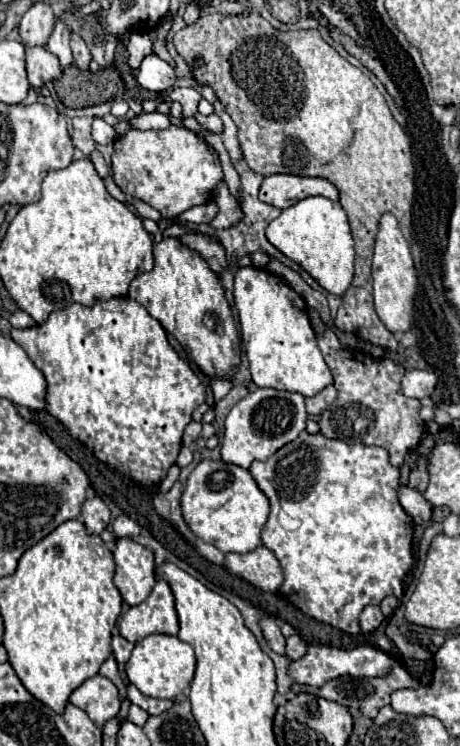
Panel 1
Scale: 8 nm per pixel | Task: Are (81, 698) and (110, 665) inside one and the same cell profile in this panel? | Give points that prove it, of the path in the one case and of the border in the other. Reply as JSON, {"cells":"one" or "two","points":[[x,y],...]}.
{"cells":"two","points":[[99,673],[101,676],[109,678],[115,684],[118,688],[120,701],[122,702]]}

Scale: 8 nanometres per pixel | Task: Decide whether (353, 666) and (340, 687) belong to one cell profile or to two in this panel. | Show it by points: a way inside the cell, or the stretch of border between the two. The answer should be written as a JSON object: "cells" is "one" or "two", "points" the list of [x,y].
{"cells":"two","points":[[294,681],[299,684],[320,688],[329,680],[340,677],[385,676],[385,674],[389,673],[397,659]]}

